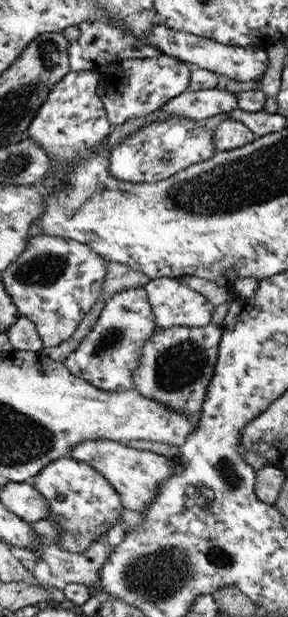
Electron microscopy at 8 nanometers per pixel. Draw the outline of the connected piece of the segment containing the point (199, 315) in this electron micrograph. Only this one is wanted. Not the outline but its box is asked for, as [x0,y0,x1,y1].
[143,278,216,328]

